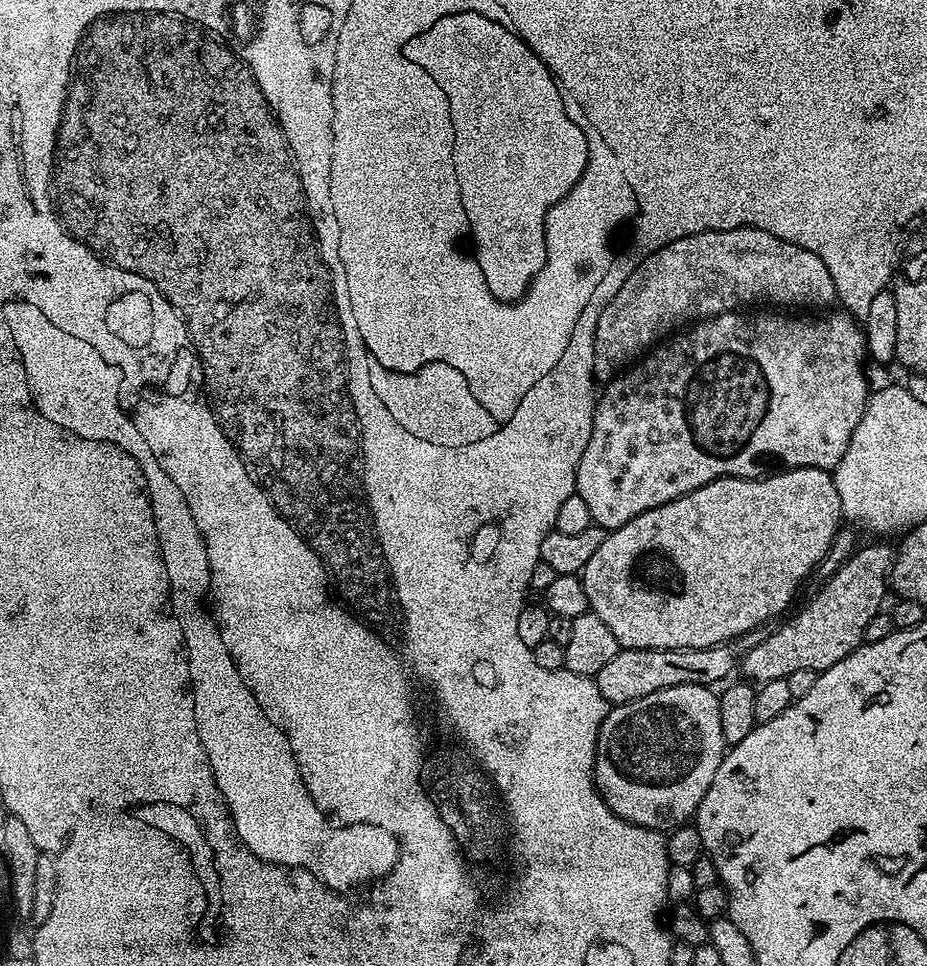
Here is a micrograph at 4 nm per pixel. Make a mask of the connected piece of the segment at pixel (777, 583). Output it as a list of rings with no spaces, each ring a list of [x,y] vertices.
[[[789,468],[776,470],[766,476],[749,478],[747,476],[723,476],[720,480],[710,482],[693,492],[687,492],[684,496],[674,498],[662,506],[654,506],[654,510],[646,510],[638,514],[638,518],[630,518],[630,522],[622,525],[622,536],[618,536],[616,550],[626,550],[626,546],[620,544],[652,544],[654,548],[640,552],[632,562],[632,578],[636,586],[648,588],[650,584],[658,584],[658,616],[604,616],[602,622],[610,626],[614,638],[618,638],[621,648],[709,648],[715,644],[727,644],[733,640],[739,640],[741,636],[747,636],[755,632],[767,620],[775,618],[779,612],[787,613],[793,607],[792,599],[796,591],[804,584],[804,579],[811,572],[819,569],[824,561],[824,555],[832,548],[836,533],[842,527],[842,513],[840,511],[840,499],[836,482],[831,471],[823,468]]]

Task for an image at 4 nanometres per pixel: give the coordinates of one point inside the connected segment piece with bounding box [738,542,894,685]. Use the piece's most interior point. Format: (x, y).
(833, 624)

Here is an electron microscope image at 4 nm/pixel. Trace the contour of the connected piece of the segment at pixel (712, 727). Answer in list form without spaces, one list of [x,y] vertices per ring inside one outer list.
[[[687,684],[686,686],[670,686],[666,690],[658,690],[654,694],[646,694],[646,698],[638,698],[638,702],[626,702],[625,704],[617,704],[615,706],[609,707],[608,716],[602,722],[600,733],[596,739],[596,770],[594,775],[596,777],[596,789],[600,791],[600,796],[606,802],[606,806],[610,806],[610,810],[615,816],[622,818],[631,824],[637,824],[643,828],[655,828],[657,830],[671,830],[674,828],[679,828],[680,825],[689,823],[689,821],[695,817],[698,806],[702,802],[702,798],[706,798],[706,790],[710,790],[710,782],[714,782],[714,774],[718,774],[718,766],[722,762],[722,758],[724,757],[726,751],[726,745],[724,743],[724,739],[722,738],[722,717],[718,715],[719,701],[719,695],[717,695],[717,693],[713,691],[711,687],[702,684]]]

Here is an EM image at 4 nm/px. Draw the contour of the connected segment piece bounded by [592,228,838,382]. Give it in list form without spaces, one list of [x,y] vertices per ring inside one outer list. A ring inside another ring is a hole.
[[[761,228],[699,232],[663,244],[635,268],[626,282],[622,282],[618,294],[614,294],[614,298],[610,298],[610,302],[602,310],[602,318],[598,318],[592,343],[593,377],[597,381],[607,382],[625,365],[647,353],[653,346],[659,345],[681,326],[723,312],[740,310],[743,309],[743,304],[756,304],[759,300],[769,300],[772,304],[793,304],[796,307],[793,309],[796,310],[824,310],[832,306],[827,304],[837,303],[838,293],[834,280],[830,278],[830,270],[826,270],[826,262],[822,262],[818,254],[810,254],[810,250],[802,250],[782,238],[774,238],[774,234],[766,234],[766,230]]]

